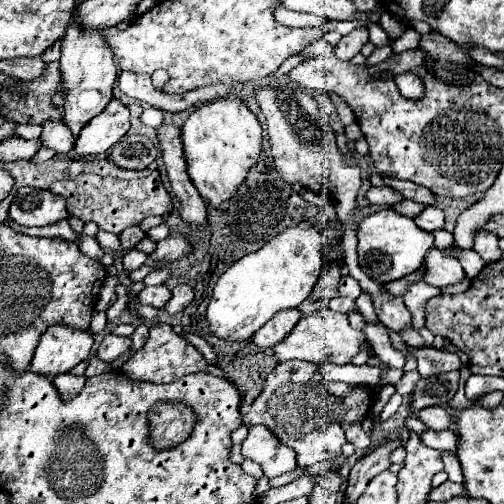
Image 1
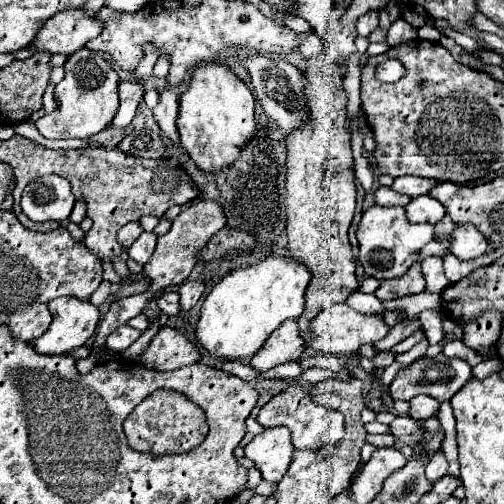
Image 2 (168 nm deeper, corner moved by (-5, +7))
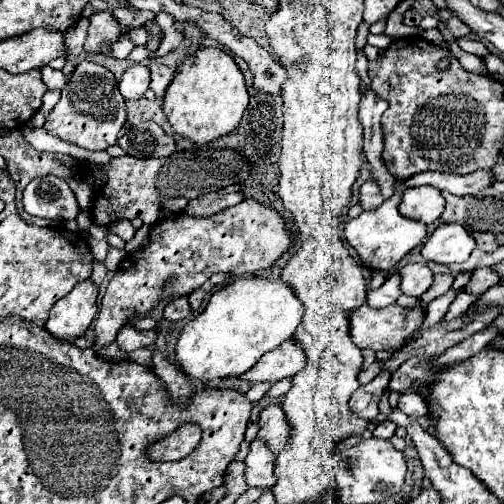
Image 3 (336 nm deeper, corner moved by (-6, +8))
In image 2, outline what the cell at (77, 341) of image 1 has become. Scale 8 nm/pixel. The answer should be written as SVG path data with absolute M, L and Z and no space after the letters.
M75 297L53 299L49 311L53 315L49 329L33 341L33 349L41 355L63 355L83 347L93 337L101 319L95 305Z

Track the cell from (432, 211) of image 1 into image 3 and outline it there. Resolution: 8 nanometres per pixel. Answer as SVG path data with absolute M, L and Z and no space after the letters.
M434 186L406 188L398 210L406 218L430 224L440 218L442 210L444 210L444 198L442 198L440 190Z

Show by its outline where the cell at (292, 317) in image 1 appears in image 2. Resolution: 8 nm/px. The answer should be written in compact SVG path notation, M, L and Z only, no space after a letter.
M297 319L293 321L283 321L281 327L277 327L271 335L269 341L265 341L265 347L261 347L249 361L249 365L255 371L269 371L285 361L299 359L303 355L303 339L299 335L299 325Z

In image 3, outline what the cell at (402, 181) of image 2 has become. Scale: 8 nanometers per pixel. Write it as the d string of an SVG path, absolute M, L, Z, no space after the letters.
M482 170L482 172L470 172L466 176L460 174L444 174L444 172L420 172L414 174L406 180L406 188L416 188L416 186L436 186L438 190L448 190L450 194L456 196L468 196L468 194L476 194L482 188L488 188L490 184L494 184L494 170Z

